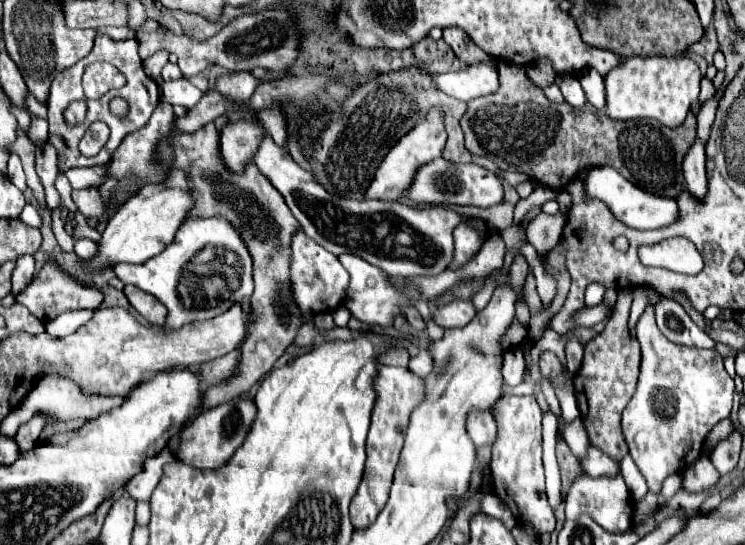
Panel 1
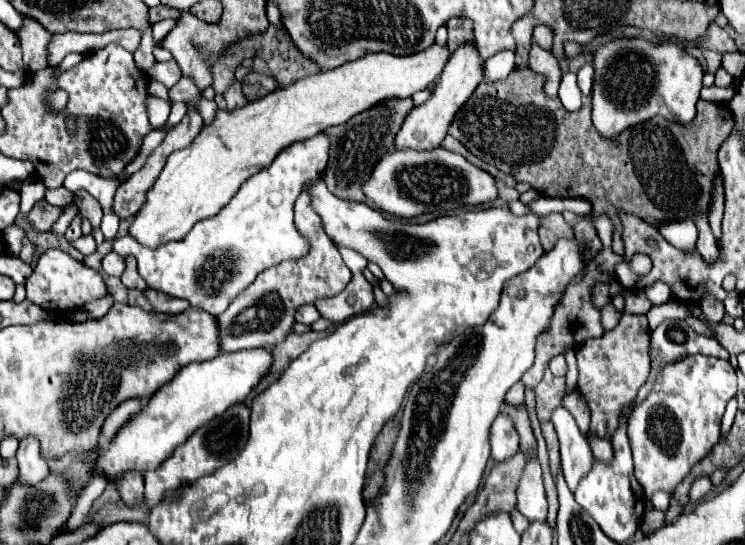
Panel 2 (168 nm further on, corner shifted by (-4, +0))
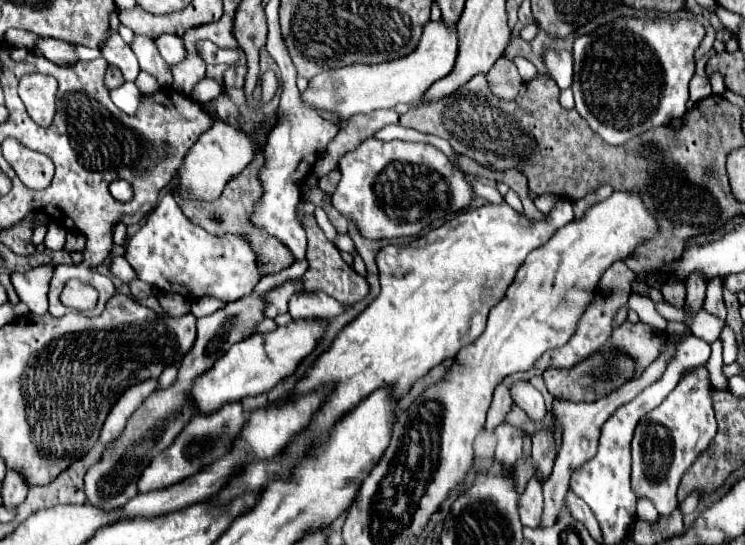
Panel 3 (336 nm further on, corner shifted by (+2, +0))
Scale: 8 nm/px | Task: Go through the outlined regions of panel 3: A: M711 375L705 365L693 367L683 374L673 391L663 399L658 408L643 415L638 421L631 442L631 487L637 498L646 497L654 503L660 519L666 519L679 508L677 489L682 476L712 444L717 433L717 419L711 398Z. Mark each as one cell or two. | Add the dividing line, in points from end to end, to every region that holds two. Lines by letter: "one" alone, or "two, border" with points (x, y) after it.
A: one

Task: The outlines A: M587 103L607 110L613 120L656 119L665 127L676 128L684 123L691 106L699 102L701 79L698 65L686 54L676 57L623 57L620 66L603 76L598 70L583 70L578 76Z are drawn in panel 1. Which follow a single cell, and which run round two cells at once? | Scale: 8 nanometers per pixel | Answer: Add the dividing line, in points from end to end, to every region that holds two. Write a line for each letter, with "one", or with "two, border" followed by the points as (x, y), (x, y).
A: two, border (604, 76), (605, 93), (606, 109)

